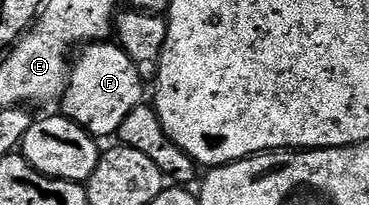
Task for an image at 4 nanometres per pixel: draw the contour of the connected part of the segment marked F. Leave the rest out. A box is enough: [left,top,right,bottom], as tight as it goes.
[59,41,146,139]

